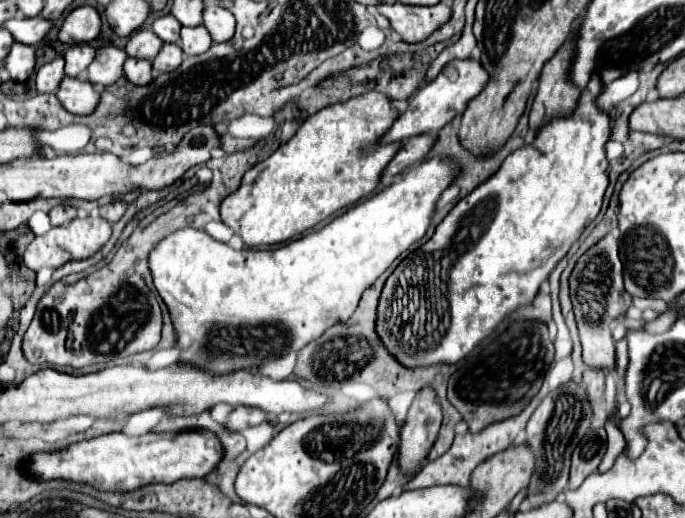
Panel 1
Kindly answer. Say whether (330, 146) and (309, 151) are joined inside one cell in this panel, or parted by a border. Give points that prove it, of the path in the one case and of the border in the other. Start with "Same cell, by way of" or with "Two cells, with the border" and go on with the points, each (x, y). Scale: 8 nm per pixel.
Same cell, by way of (319, 156)

